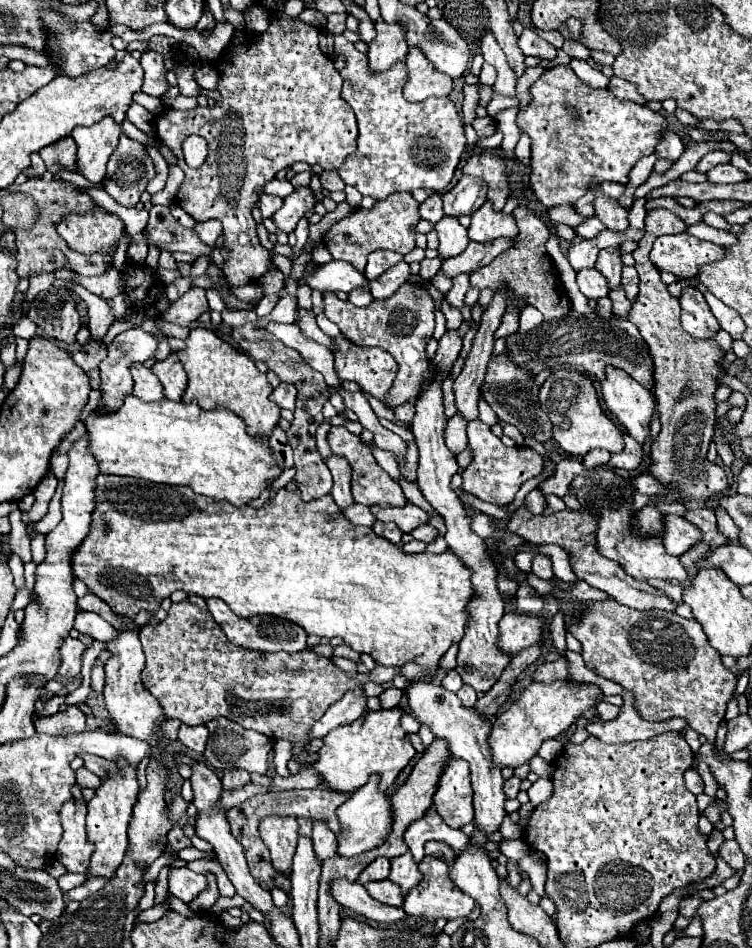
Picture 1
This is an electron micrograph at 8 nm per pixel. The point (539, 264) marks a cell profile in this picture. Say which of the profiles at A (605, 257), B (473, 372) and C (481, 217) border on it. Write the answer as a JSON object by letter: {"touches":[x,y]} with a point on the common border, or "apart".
{"A":"apart","B":{"touches":[504,311]},"C":{"touches":[516,226]}}

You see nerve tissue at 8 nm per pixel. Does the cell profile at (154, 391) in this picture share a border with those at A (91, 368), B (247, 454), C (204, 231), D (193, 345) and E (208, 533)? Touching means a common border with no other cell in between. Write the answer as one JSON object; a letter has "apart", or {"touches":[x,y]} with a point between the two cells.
{"A":"apart","B":{"touches":[147,401]},"C":"apart","D":"apart","E":"apart"}

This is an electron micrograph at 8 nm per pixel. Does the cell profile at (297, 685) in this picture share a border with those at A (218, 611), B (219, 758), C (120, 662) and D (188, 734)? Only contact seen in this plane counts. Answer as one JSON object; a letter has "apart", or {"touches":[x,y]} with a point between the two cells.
{"A":{"touches":[246,647]},"B":{"touches":[242,725]},"C":{"touches":[141,678]},"D":{"touches":[193,725]}}

